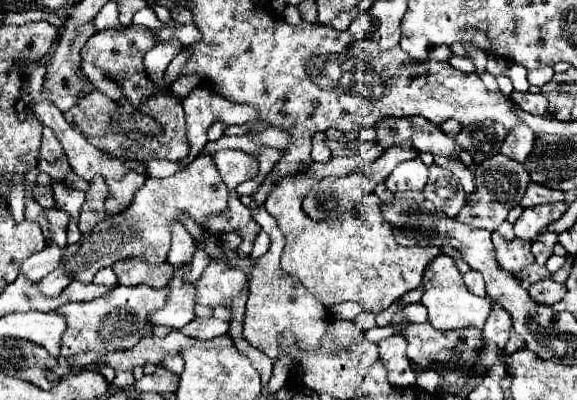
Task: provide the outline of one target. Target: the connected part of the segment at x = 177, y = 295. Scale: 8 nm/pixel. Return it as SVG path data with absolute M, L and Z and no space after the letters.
M178 271L174 279L170 281L170 297L168 303L150 313L150 323L152 325L166 325L172 329L180 329L186 323L190 323L194 315L194 305L196 305L196 283L184 281L186 271Z

